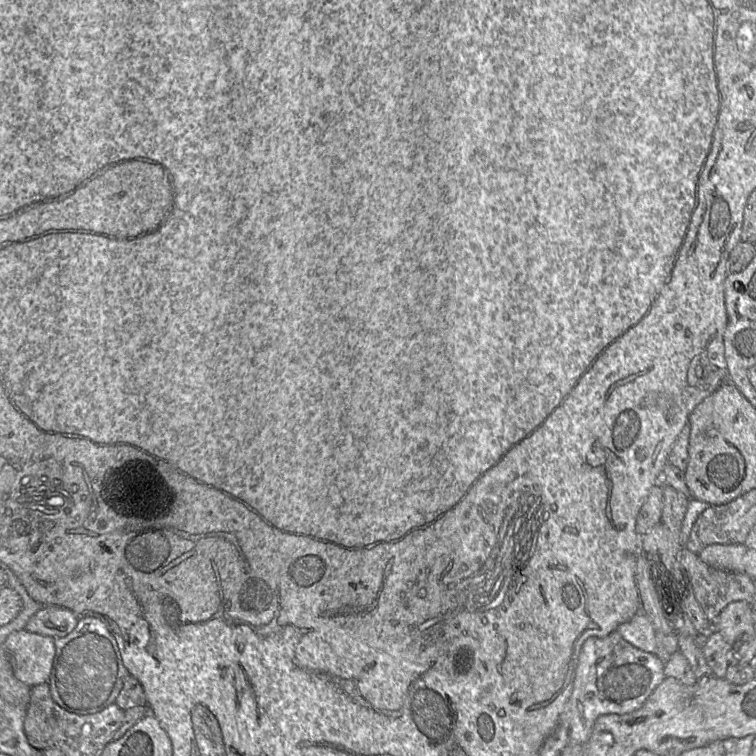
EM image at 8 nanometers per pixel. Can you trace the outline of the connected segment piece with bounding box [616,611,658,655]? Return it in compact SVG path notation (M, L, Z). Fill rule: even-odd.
M642 611L631 620L620 624L616 631L634 647L657 655L658 646L655 628Z

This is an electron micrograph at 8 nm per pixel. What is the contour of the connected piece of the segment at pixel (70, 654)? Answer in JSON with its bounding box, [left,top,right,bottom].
[48,617,130,715]

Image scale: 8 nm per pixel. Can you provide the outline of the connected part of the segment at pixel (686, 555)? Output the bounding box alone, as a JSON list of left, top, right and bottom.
[676,546,754,622]

